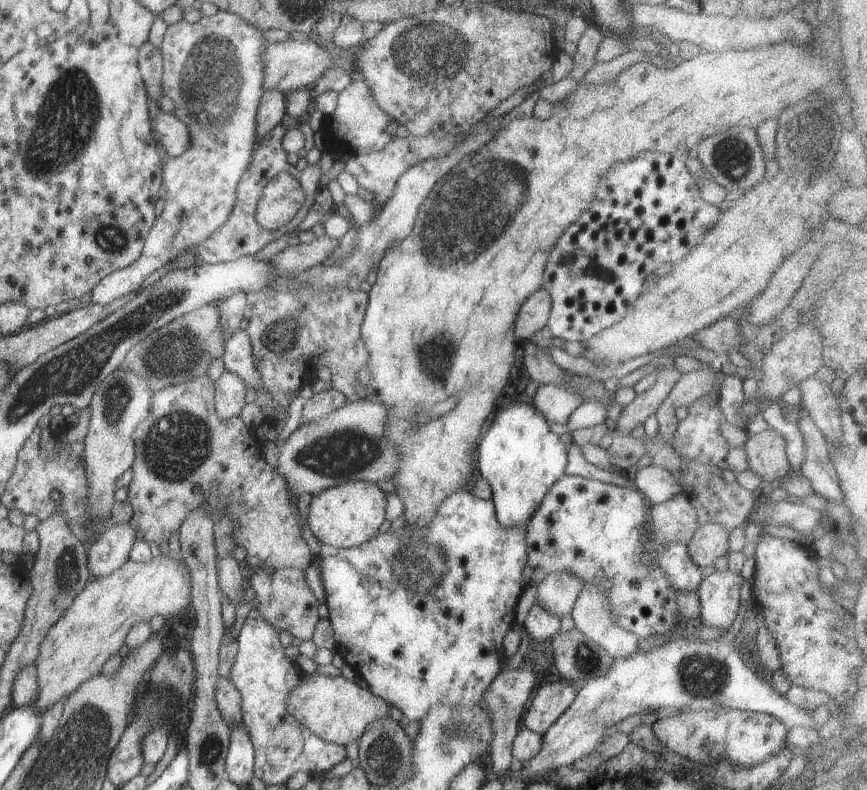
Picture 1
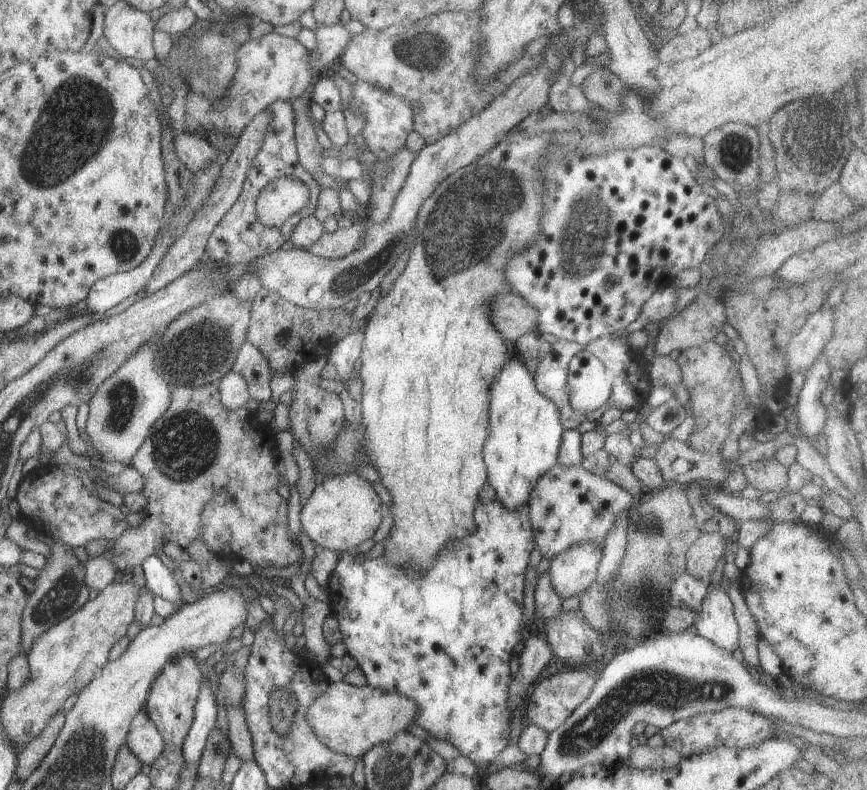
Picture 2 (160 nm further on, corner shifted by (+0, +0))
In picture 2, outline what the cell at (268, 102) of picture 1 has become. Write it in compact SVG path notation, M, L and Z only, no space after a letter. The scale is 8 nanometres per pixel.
M262 110L258 112L257 116L254 116L244 130L242 130L241 135L237 138L238 143L234 146L232 152L226 158L226 164L222 166L222 172L210 192L210 196L206 196L204 200L204 208L200 212L196 212L196 218L188 224L184 234L179 238L176 238L176 242L171 246L171 248L166 252L166 255L154 272L152 279L146 284L146 291L141 293L144 297L148 294L154 294L162 288L166 288L168 284L171 284L174 280L180 278L194 269L202 260L205 258L208 238L212 234L212 230L218 226L218 222L226 216L226 212L234 205L234 202L238 200L238 196L242 193L242 188L248 174L248 170L252 167L254 158L256 154L262 150L264 146L264 138L266 138L266 126L268 126L268 112Z

